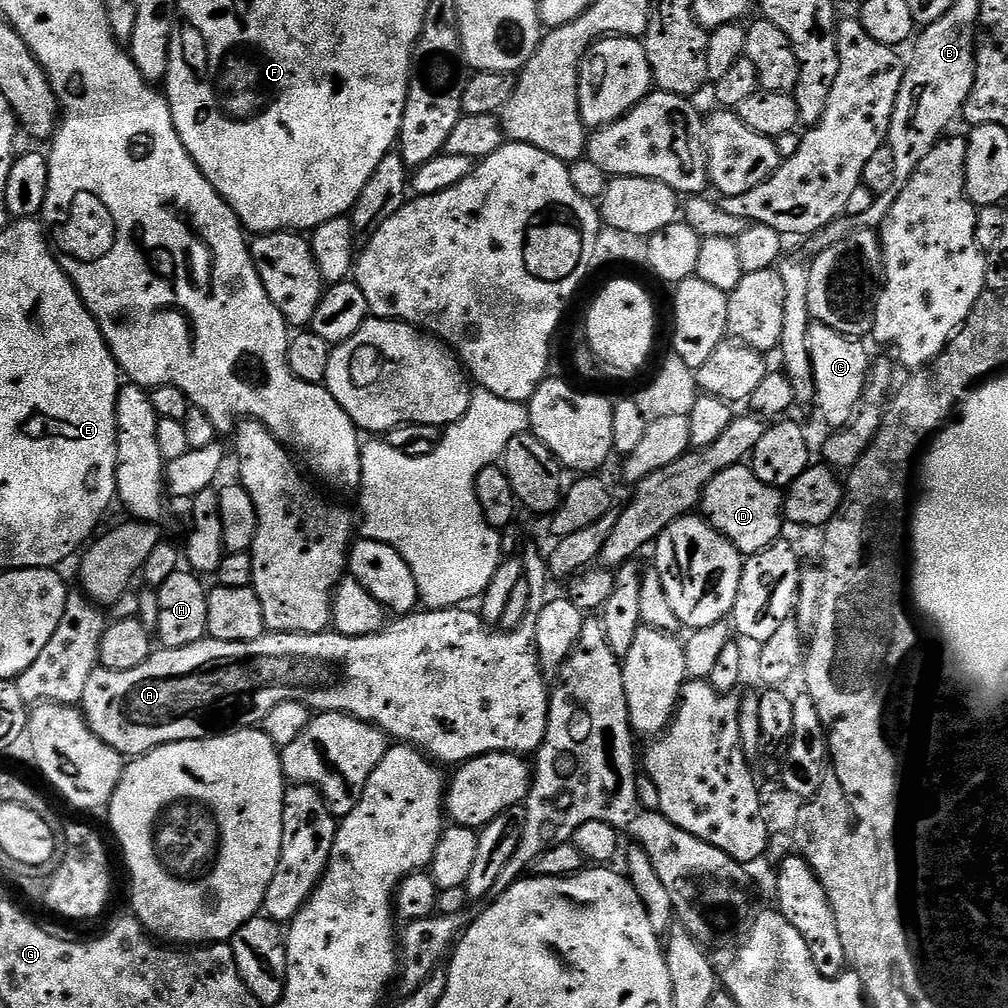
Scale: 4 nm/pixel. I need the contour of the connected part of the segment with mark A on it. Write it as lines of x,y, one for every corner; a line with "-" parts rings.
547,563
531,565
531,576
528,580
531,594
528,596
528,610
526,618
514,630
505,632
485,624
484,619
475,611
467,612
464,606
455,608
442,608
439,610
417,610
408,616
401,616
385,623
379,632
366,634
365,636
343,636
341,632
329,630
318,634
298,634
297,632
268,632
256,640
250,642
222,642
205,638
194,642
190,646
181,648
165,648
153,651
142,666
134,666
134,670
110,670
109,668
97,667
94,674
86,682
86,694
82,694
80,704
84,713
84,721
88,723
88,729
95,736
102,738
106,746
118,750
125,758
145,756
150,750
154,750
163,744
173,744
179,740
205,740
207,736
218,736
221,732
229,731
233,726
242,728
255,728
282,702
298,702
304,704
313,713
341,712
347,716
353,716
355,720
361,720
367,724
373,724
380,729
385,736
401,744
407,744
419,748
425,756
441,765
452,764
459,766
466,760
472,760
476,756
484,756
487,752
514,752
517,754
532,754
539,748
546,734
548,725
548,702
550,699
549,685
544,685
546,673
540,667
538,650
536,649
536,613
542,610
546,593
544,587
550,584

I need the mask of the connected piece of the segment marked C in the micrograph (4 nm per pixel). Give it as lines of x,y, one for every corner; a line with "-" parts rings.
813,322
808,331
810,362
814,366
816,383
815,407
820,408
820,416
829,424
829,429
839,430
852,423
861,400
864,399
864,388
868,384
870,359
859,339
843,336
825,324

